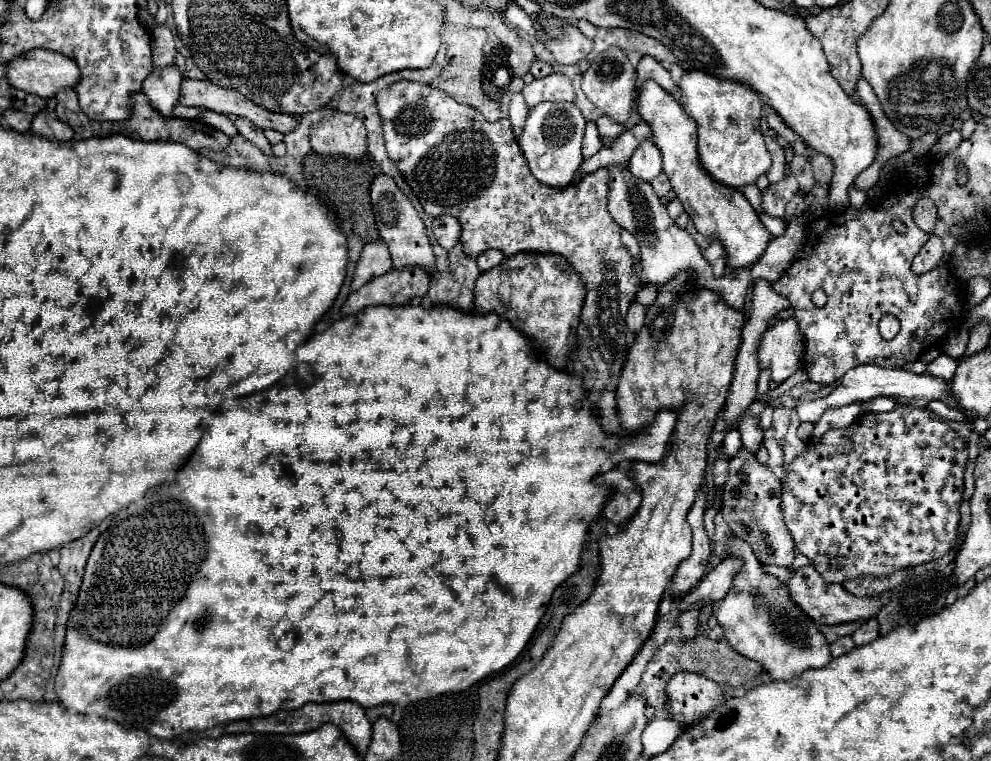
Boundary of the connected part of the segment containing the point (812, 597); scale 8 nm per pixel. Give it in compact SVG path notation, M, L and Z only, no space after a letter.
M805 566L799 568L793 578L789 582L785 582L791 600L817 624L845 624L845 622L857 622L857 620L869 620L875 618L875 614L881 608L881 598L867 598L867 600L859 600L857 596L851 596L845 592L845 588L839 584L825 584L823 578L819 578L819 572L815 572L815 568Z

